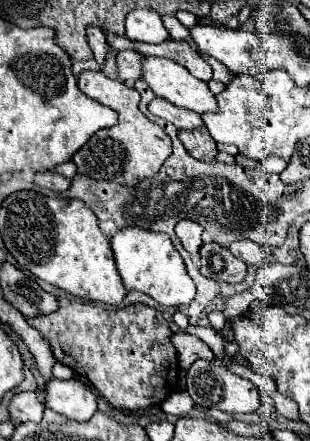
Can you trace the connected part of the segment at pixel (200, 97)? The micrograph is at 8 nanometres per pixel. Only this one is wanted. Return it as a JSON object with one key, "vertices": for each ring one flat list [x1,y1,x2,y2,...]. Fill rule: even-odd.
{"vertices":[[145,57,143,79,157,97,163,97,177,107,185,107,199,115,219,111,217,99,209,91,207,83,195,79,183,65,171,59]]}

